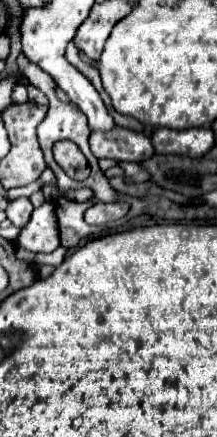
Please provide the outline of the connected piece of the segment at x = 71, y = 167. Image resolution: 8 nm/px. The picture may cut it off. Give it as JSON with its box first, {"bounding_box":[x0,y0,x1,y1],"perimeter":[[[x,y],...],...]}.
{"bounding_box":[53,140,90,181],"perimeter":[[[69,140],[57,142],[53,146],[53,156],[55,162],[65,170],[69,178],[76,181],[85,180],[90,174],[90,166],[84,154]]]}

